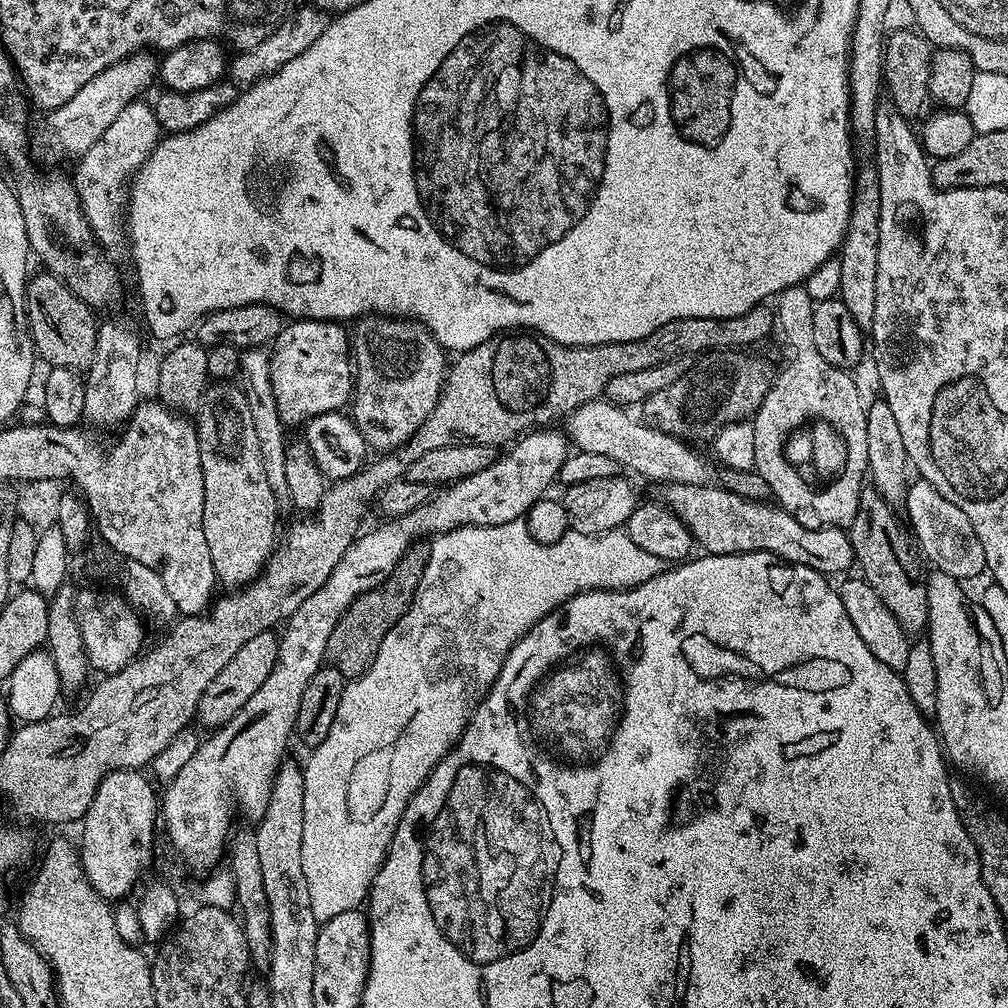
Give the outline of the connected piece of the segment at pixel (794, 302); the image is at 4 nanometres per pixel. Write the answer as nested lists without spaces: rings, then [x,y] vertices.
[[[804,286],[787,288],[775,297],[776,312],[780,315],[780,328],[796,347],[792,361],[775,373],[772,389],[766,394],[762,406],[751,417],[754,432],[754,471],[762,474],[770,486],[772,496],[781,508],[797,518],[808,529],[851,527],[857,517],[861,494],[868,476],[866,454],[866,399],[860,393],[851,371],[834,366],[818,354],[814,346],[814,310],[816,304]]]

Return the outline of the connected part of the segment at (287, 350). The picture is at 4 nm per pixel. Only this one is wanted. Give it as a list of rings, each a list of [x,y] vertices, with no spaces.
[[[333,320],[289,321],[270,346],[271,382],[277,410],[285,427],[343,409],[354,391],[354,368],[350,336],[341,323]]]

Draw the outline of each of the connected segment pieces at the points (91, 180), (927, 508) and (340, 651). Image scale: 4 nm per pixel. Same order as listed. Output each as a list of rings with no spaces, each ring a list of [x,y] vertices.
[[[137,98],[122,110],[90,150],[79,157],[77,164],[80,165],[74,171],[76,193],[80,195],[80,209],[88,220],[97,244],[104,250],[125,243],[130,181],[162,139],[155,107],[151,103],[143,104],[142,101],[143,99]]]
[[[919,478],[913,479],[909,483],[904,510],[923,557],[926,560],[928,558],[937,571],[950,574],[961,582],[969,582],[968,580],[985,573],[987,564],[982,542],[979,541],[974,526],[966,514],[949,499],[943,498],[934,486]]]
[[[417,542],[398,562],[394,574],[382,582],[374,590],[362,594],[342,614],[338,626],[334,626],[334,634],[330,634],[327,663],[337,668],[345,678],[361,676],[372,665],[378,654],[378,646],[382,646],[382,638],[386,638],[392,629],[408,612],[414,594],[422,582],[424,567],[430,562],[430,547],[427,543]]]

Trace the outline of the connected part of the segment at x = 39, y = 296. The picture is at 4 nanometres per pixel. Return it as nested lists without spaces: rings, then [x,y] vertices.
[[[46,270],[36,273],[29,279],[25,289],[26,311],[29,320],[29,332],[32,334],[32,341],[36,347],[39,359],[47,365],[55,368],[69,368],[77,372],[87,371],[92,364],[90,356],[92,351],[97,350],[98,320],[95,320],[93,309],[82,302],[76,295],[66,287],[58,277]]]

